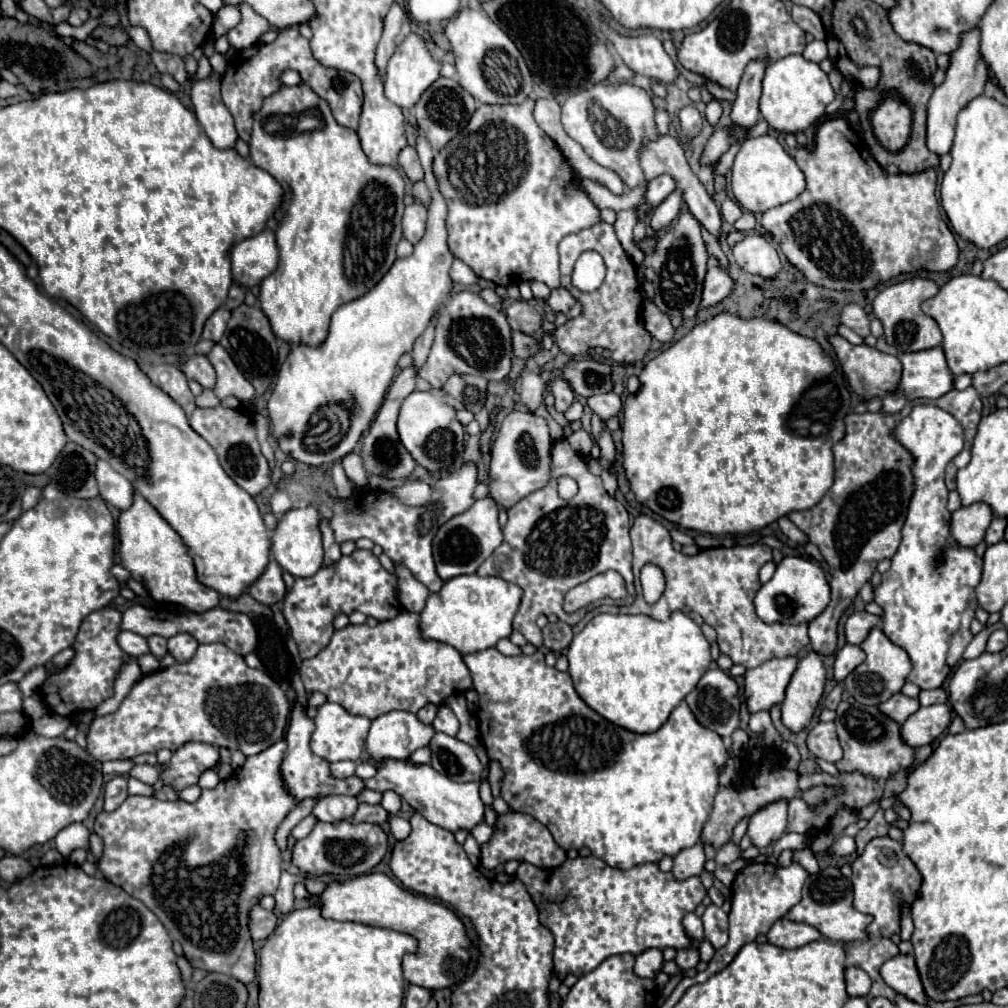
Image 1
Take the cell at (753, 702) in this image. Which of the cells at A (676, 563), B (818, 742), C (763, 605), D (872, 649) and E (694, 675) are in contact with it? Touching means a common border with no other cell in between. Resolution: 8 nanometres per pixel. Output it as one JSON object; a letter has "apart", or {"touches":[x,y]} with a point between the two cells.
{"A":{"touches":[771,659]},"B":"apart","C":"apart","D":"apart","E":"apart"}

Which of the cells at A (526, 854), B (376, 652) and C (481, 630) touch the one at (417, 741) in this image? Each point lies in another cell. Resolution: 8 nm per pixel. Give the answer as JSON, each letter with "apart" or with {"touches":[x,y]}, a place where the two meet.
{"A":"apart","B":{"touches":[394,710]},"C":"apart"}

